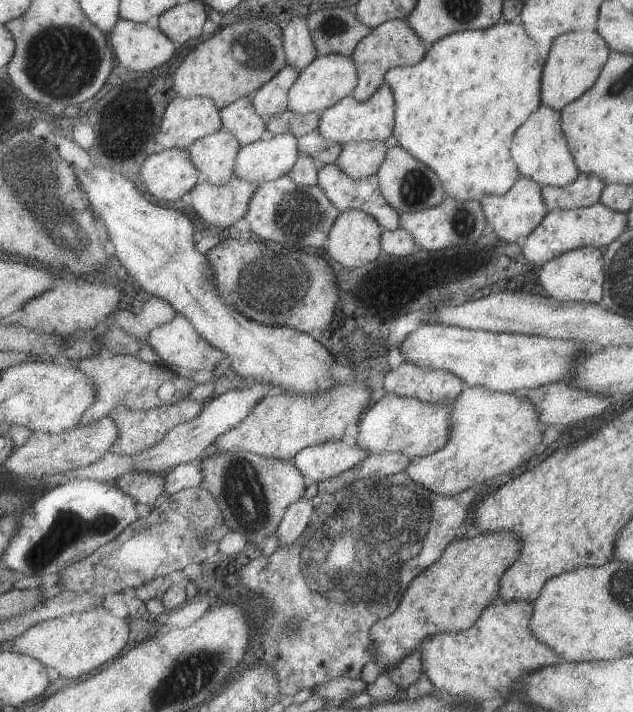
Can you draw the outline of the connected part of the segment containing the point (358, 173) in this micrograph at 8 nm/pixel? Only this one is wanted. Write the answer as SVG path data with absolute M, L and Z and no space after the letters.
M379 141L345 143L336 163L345 174L361 180L378 174L389 149L385 142Z

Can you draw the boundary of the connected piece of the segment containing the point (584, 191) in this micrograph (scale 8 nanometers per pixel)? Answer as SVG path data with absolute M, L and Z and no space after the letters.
M578 173L577 178L574 178L573 182L566 184L564 187L542 186L540 193L543 204L547 206L548 211L557 209L576 209L599 203L600 194L604 185L604 182L601 182L601 179L597 178L594 174Z

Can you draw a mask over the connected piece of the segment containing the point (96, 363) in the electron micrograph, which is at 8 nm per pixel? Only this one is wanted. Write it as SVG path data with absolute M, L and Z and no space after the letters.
M113 355L111 358L91 357L72 363L85 376L93 380L97 390L97 402L84 414L80 426L91 426L103 417L109 416L113 409L125 406L129 410L154 409L160 406L173 404L189 396L189 390L195 388L191 378L176 376L165 367L139 360L137 356Z

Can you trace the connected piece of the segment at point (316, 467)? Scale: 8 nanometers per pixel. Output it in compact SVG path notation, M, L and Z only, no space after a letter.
M334 440L304 448L294 458L294 462L310 482L317 483L355 468L369 456L369 452L361 446Z

